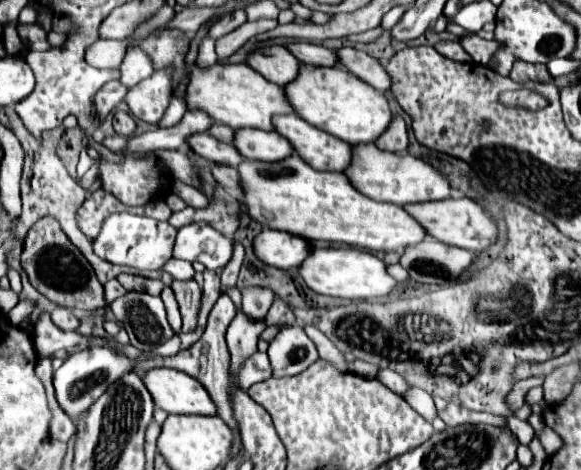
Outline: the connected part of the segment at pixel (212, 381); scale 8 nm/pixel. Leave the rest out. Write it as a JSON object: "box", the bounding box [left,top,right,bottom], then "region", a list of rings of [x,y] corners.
{"box":[135,295,237,435],"region":[[[221,295],[215,303],[215,307],[211,309],[209,313],[209,319],[207,319],[207,329],[203,333],[203,337],[187,351],[181,351],[173,357],[157,357],[157,359],[151,359],[151,361],[145,361],[141,365],[135,367],[135,371],[139,369],[153,369],[153,367],[173,367],[173,369],[179,369],[179,371],[185,371],[189,373],[191,377],[199,379],[203,383],[203,387],[211,393],[211,399],[217,403],[217,409],[219,409],[219,417],[235,431],[237,435],[237,429],[235,429],[235,419],[231,417],[231,405],[227,401],[227,389],[231,387],[231,381],[227,381],[227,373],[229,373],[229,351],[227,351],[227,343],[225,343],[225,331],[227,331],[227,325],[231,323],[231,317],[235,317],[237,313],[237,307],[235,303],[227,297],[227,295]]]}

